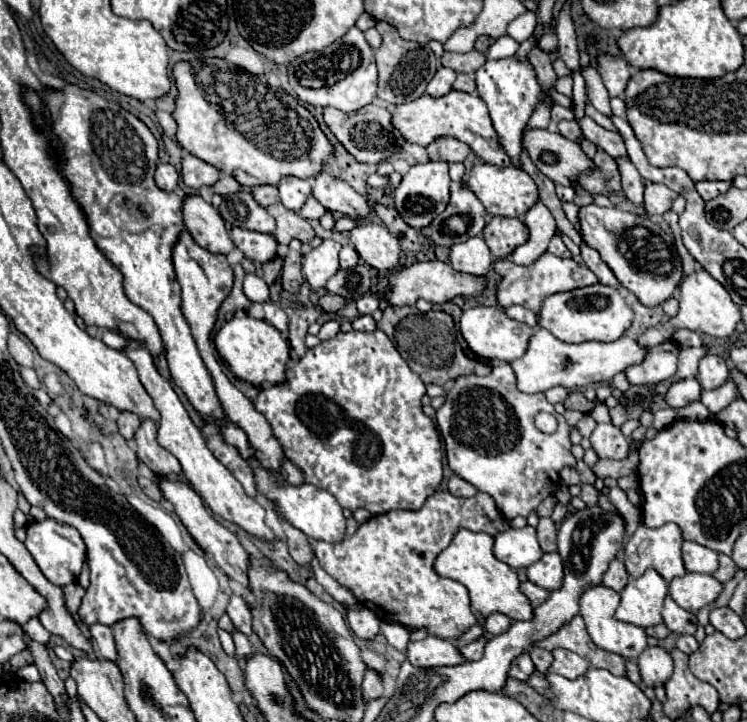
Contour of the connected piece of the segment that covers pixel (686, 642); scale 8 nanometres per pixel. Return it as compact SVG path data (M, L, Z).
M679 635L679 639L677 639L677 647L683 651L683 653L693 653L697 647L699 647L699 643L697 643L697 639L693 637L693 635Z

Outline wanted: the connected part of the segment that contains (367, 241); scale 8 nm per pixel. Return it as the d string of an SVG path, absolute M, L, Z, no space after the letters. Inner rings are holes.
M377 223L357 225L349 233L349 239L355 245L359 257L379 273L399 267L401 245L385 227Z

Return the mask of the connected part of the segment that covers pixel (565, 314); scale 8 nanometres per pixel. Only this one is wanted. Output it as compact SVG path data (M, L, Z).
M591 285L573 289L567 293L549 295L543 301L543 307L537 315L539 327L553 333L557 339L565 343L583 343L583 341L615 341L621 337L633 321L633 311L627 307L623 297L615 287L607 285Z

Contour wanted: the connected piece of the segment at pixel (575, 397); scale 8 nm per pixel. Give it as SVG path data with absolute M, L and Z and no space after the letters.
M573 391L573 393L569 393L569 397L563 401L565 409L575 409L575 411L581 411L581 413L585 413L585 415L587 415L591 409L595 409L599 403L601 403L599 399L589 401L581 391Z

